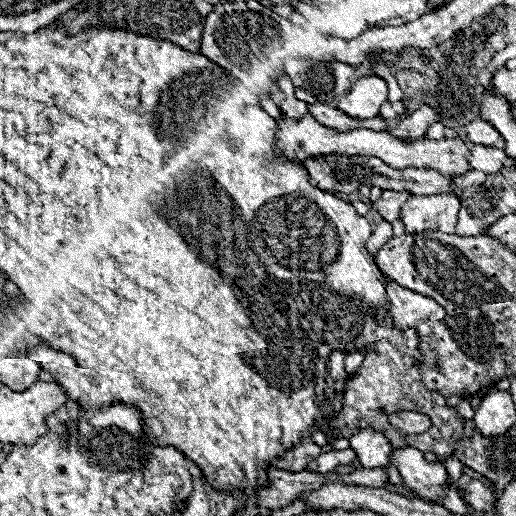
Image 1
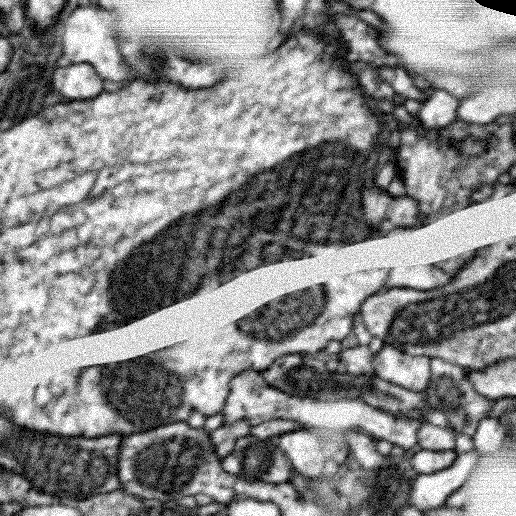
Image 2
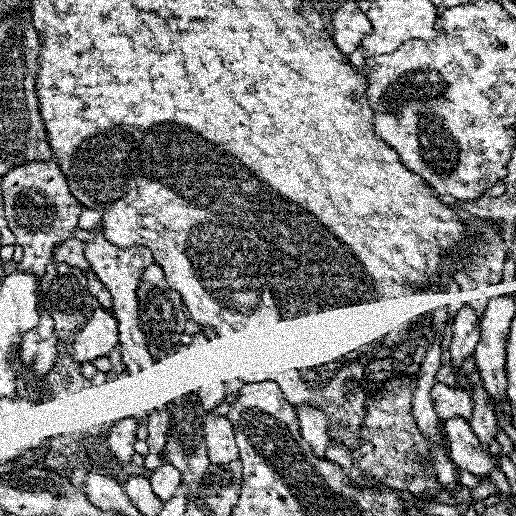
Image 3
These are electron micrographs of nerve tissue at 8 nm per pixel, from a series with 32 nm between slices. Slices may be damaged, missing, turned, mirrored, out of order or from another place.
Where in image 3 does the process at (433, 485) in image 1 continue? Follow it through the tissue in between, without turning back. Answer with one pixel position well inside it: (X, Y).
(465, 451)

